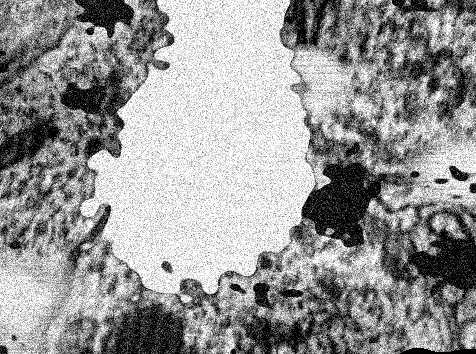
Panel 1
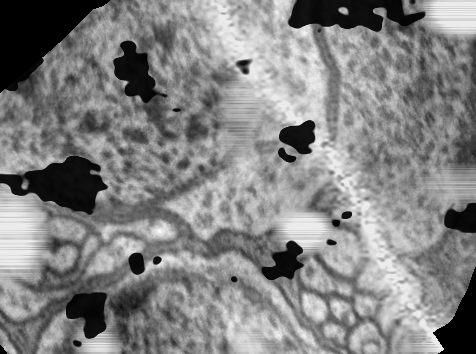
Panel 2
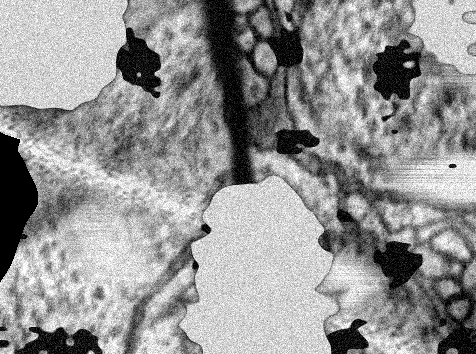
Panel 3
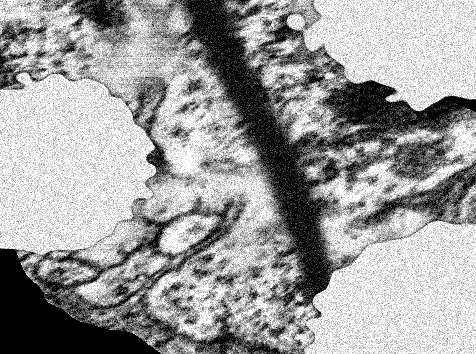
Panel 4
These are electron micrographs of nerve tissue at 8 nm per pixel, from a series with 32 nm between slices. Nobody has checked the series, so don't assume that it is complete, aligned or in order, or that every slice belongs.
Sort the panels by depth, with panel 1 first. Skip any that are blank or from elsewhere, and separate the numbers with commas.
1, 3, 4, 2

